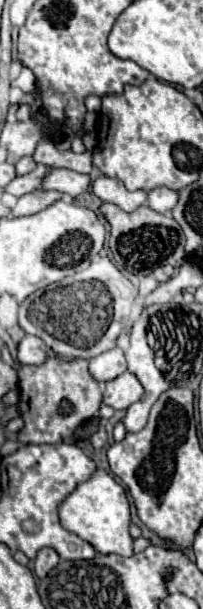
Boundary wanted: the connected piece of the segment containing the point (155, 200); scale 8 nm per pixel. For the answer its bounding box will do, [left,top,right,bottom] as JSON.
[148,187,180,213]

